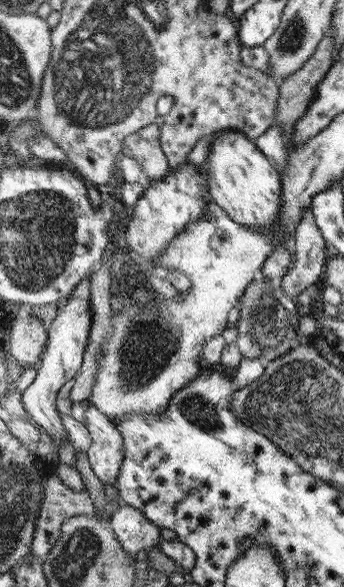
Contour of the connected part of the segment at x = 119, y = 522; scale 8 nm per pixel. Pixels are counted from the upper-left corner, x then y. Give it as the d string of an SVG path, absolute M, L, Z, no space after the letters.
M126 504L118 506L107 524L121 542L130 562L136 560L135 555L140 550L154 547L162 535L162 528L155 525L142 510Z

